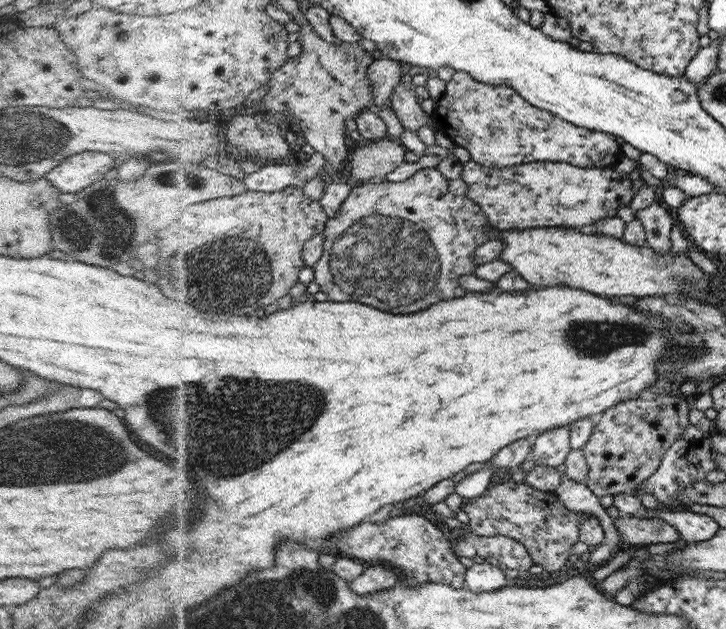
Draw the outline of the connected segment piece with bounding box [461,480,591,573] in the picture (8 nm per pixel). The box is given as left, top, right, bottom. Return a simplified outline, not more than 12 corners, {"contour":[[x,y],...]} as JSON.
{"contour":[[508,480],[461,509],[465,530],[520,541],[560,570],[588,513]]}

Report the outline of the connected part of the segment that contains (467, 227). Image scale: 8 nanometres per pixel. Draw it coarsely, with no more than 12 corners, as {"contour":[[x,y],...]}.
{"contour":[[437,167],[357,183],[324,232],[329,300],[464,296],[488,217]]}

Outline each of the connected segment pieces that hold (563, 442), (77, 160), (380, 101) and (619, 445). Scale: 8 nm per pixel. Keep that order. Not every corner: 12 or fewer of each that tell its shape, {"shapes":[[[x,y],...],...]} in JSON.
{"shapes":[[[570,425],[533,437],[537,466],[557,468],[571,451]],[[112,154],[65,158],[45,177],[74,194],[104,178]],[[384,56],[369,73],[379,108],[401,84],[404,68]],[[676,396],[605,411],[582,448],[598,498],[636,492],[688,421]]]}

